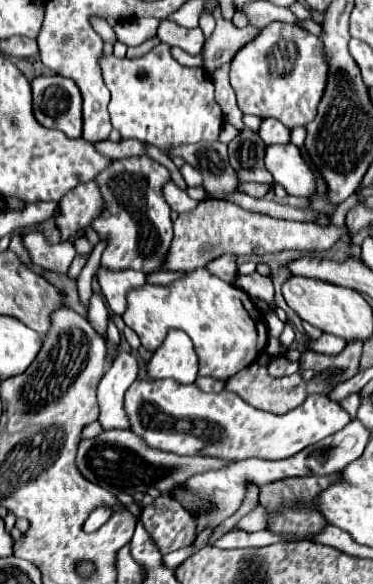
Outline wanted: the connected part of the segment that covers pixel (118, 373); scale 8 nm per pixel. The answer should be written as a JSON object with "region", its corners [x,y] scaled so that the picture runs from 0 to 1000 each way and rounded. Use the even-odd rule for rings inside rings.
{"region":[[[322,599],[306,613],[300,630],[279,640],[263,661],[263,695],[268,695],[268,716],[263,723],[273,733],[343,733],[343,716],[327,695],[332,671],[370,644],[370,620],[365,613]]]}

